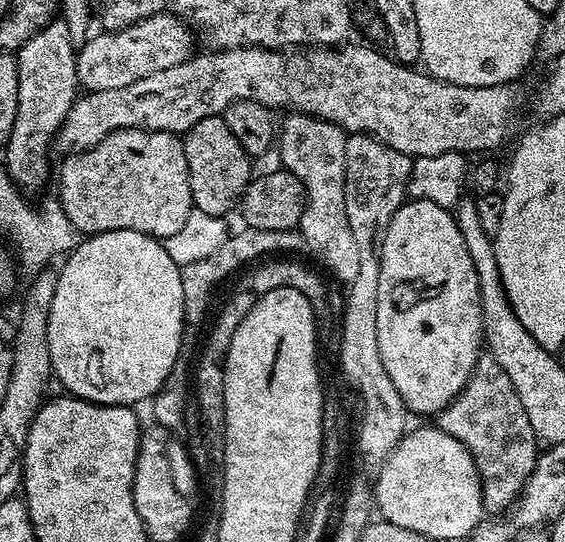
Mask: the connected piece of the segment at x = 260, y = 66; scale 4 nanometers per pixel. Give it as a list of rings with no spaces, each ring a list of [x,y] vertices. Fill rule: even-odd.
[[[343,43],[340,44],[338,47],[307,47],[304,48],[302,51],[278,51],[276,49],[261,49],[258,47],[248,47],[246,49],[220,49],[218,51],[206,51],[207,53],[203,53],[200,55],[192,55],[189,60],[182,61],[181,63],[177,63],[177,67],[165,67],[165,71],[153,71],[153,75],[145,75],[145,79],[137,79],[133,83],[129,83],[129,87],[117,87],[113,91],[93,91],[92,93],[84,92],[82,95],[76,96],[74,103],[71,104],[71,110],[69,111],[69,115],[65,115],[65,123],[59,128],[59,132],[57,134],[57,149],[60,149],[60,154],[63,155],[70,155],[76,151],[82,151],[84,149],[91,149],[97,143],[101,143],[101,139],[105,139],[110,135],[110,133],[116,133],[118,129],[156,129],[157,131],[165,131],[166,133],[173,133],[176,135],[186,135],[192,127],[194,127],[197,123],[201,123],[201,119],[209,119],[210,117],[218,117],[220,116],[226,109],[230,107],[234,101],[249,101],[254,98],[256,101],[260,101],[262,105],[266,105],[268,109],[275,111],[279,109],[287,110],[287,111],[298,111],[300,113],[310,113],[316,117],[320,117],[322,121],[334,121],[336,125],[341,126],[348,134],[352,133],[367,133],[370,137],[376,137],[381,143],[385,143],[389,147],[393,147],[393,151],[401,151],[406,155],[406,157],[410,157],[412,159],[416,157],[432,157],[433,155],[441,155],[442,153],[461,153],[464,155],[472,155],[471,153],[479,153],[482,149],[495,149],[498,147],[499,144],[502,143],[503,140],[507,137],[507,128],[511,125],[511,120],[515,117],[515,97],[511,94],[512,86],[510,84],[505,85],[490,85],[489,87],[465,87],[464,85],[450,85],[448,81],[437,81],[434,77],[428,75],[426,72],[420,71],[418,68],[415,67],[408,67],[405,65],[399,64],[398,61],[392,59],[390,56],[382,57],[381,54],[378,53],[378,48],[372,47],[370,44],[362,43],[363,45],[351,45],[352,43]]]

